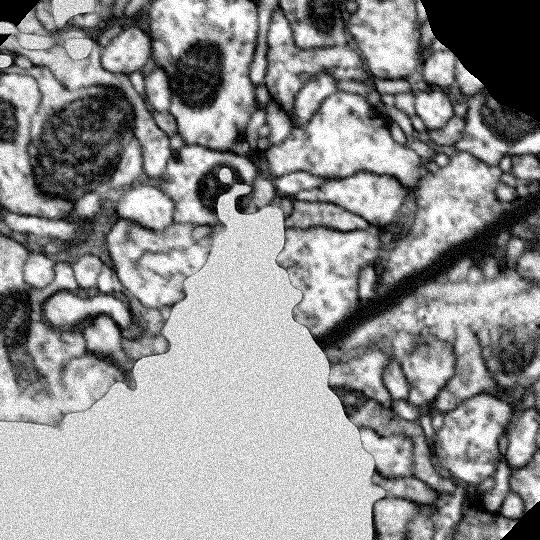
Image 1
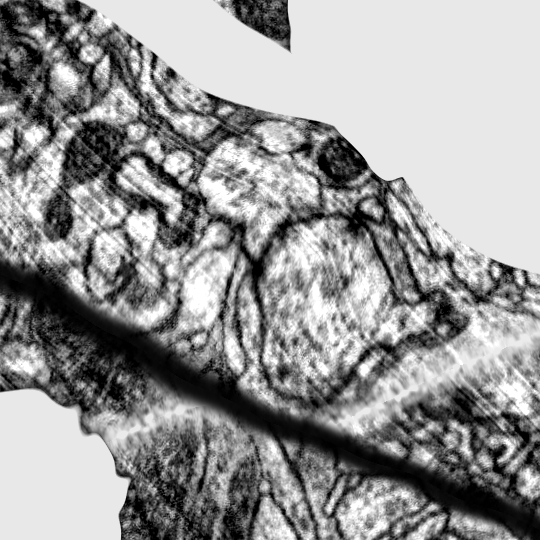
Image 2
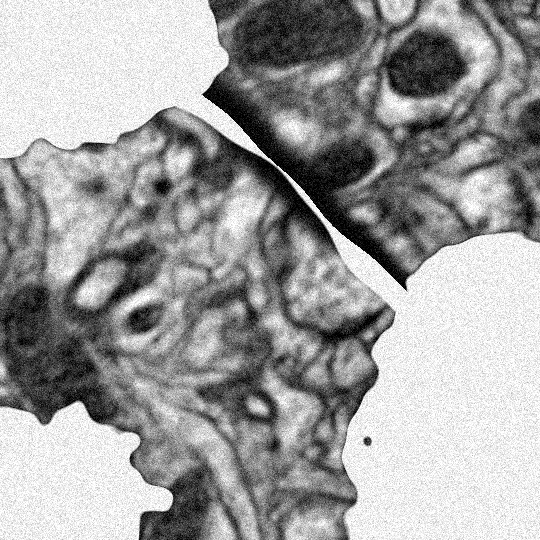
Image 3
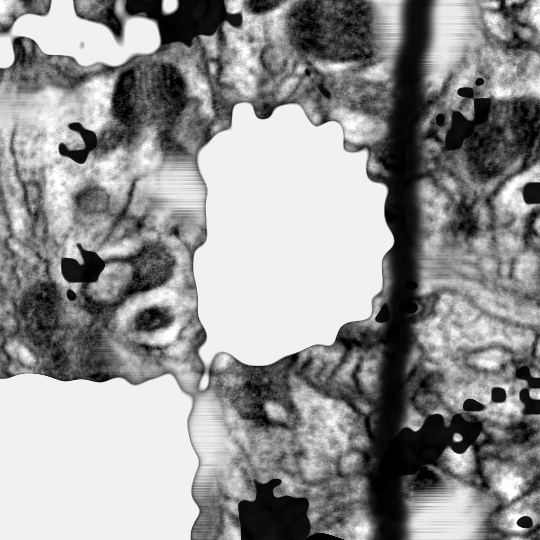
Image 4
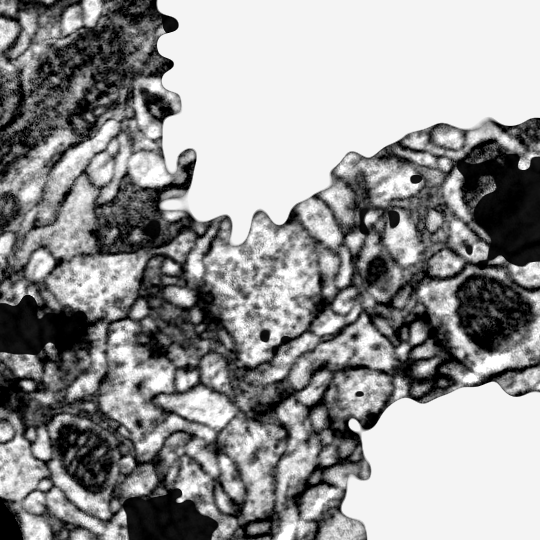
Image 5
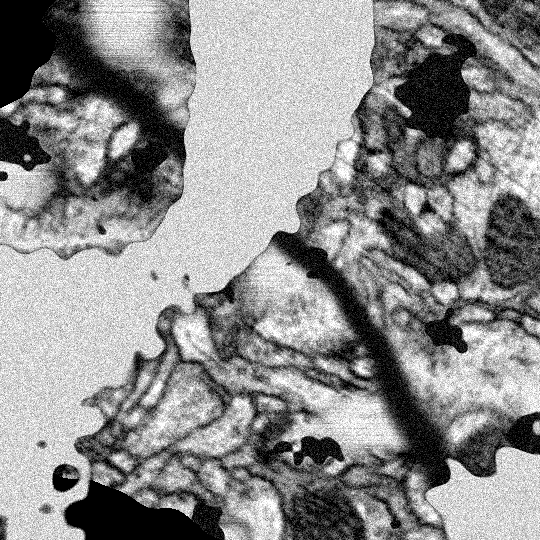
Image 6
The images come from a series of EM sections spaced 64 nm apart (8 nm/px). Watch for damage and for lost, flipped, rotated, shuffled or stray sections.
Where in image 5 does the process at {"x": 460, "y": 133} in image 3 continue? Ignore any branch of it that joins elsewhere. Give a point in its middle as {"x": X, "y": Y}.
{"x": 451, "y": 370}

